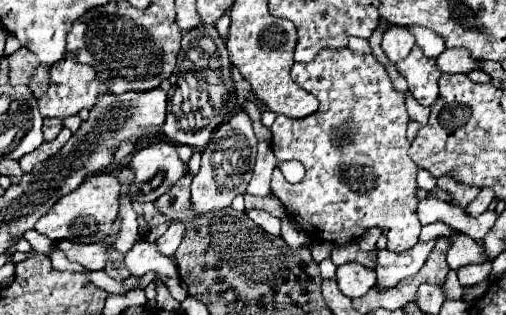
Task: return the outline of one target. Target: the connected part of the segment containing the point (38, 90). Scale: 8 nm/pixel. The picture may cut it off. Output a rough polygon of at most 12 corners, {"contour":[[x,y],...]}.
{"contour":[[38,65],[28,81],[32,95],[40,99],[48,83],[48,65]]}

